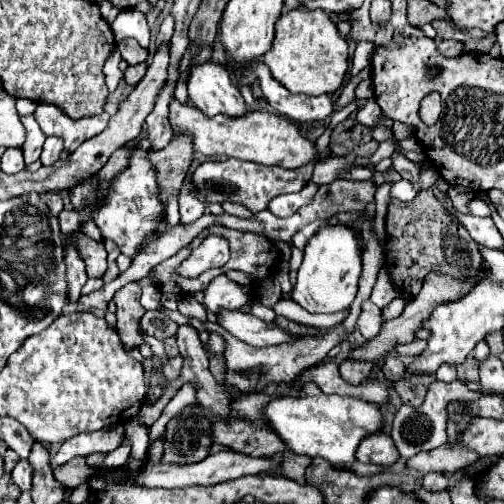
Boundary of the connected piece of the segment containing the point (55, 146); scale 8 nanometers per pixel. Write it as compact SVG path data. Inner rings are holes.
M47 138L47 140L45 140L45 146L43 146L43 152L41 152L41 162L43 162L43 166L49 166L49 164L57 162L61 152L63 152L61 140L57 140L57 138Z

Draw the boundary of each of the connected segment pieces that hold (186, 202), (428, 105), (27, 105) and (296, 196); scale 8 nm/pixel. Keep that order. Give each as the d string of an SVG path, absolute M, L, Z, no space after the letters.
M179 194L179 214L183 224L191 224L197 218L201 218L205 212L205 206L193 196L193 194Z
M433 92L433 94L427 94L423 100L421 100L421 120L429 126L433 126L439 116L441 116L441 94L439 92Z
M17 98L17 100L15 100L15 108L17 108L17 114L19 114L19 116L29 116L29 114L35 112L37 104L33 104L33 100Z
M313 182L305 184L303 189L298 193L279 195L269 202L269 210L277 216L291 216L293 212L297 212L303 204L307 204L313 194L317 192L317 186Z

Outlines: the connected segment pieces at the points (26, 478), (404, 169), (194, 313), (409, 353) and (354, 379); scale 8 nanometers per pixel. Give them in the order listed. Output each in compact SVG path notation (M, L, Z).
M19 460L11 472L13 482L21 488L21 490L29 490L31 488L31 466L27 460Z
M401 154L393 156L393 168L401 174L401 178L405 178L409 182L417 182L419 180L419 168L417 168L417 164L411 162L411 160L407 160Z
M181 295L178 298L178 310L187 317L207 321L207 314L202 305L192 295Z
M415 340L415 342L409 342L409 344L405 344L405 346L397 346L395 350L397 350L399 354L407 356L407 358L417 358L417 354L419 354L425 346L427 346L425 340Z
M345 360L339 366L339 374L349 384L361 384L361 382L365 382L369 378L371 368L373 368L373 364L369 364L369 362L351 362L351 360Z

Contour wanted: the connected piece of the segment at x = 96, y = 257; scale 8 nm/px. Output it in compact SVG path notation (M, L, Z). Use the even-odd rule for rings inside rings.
M73 232L69 236L63 236L65 246L73 244L81 256L81 260L87 266L87 276L89 278L101 278L107 270L107 252L103 242L97 242L93 238L89 238L83 232Z

